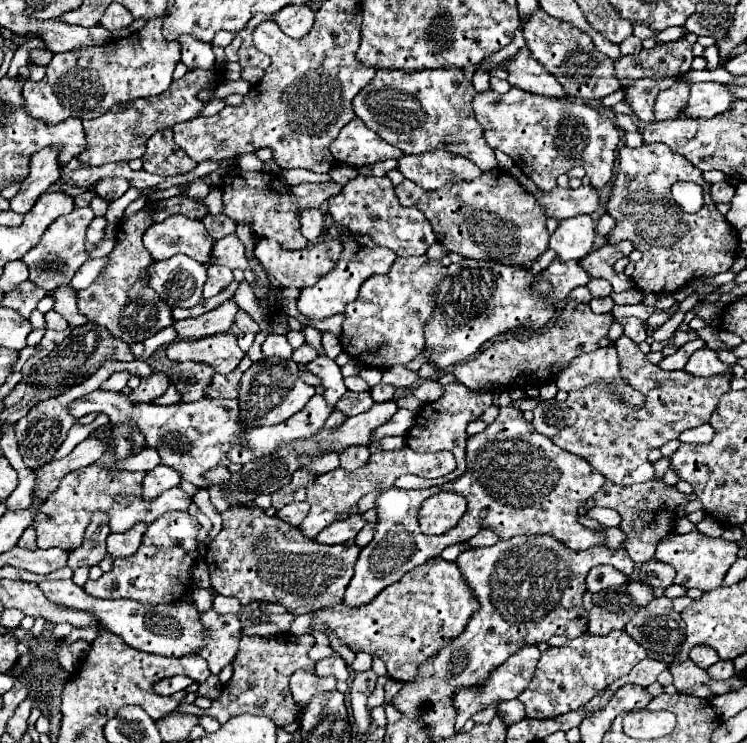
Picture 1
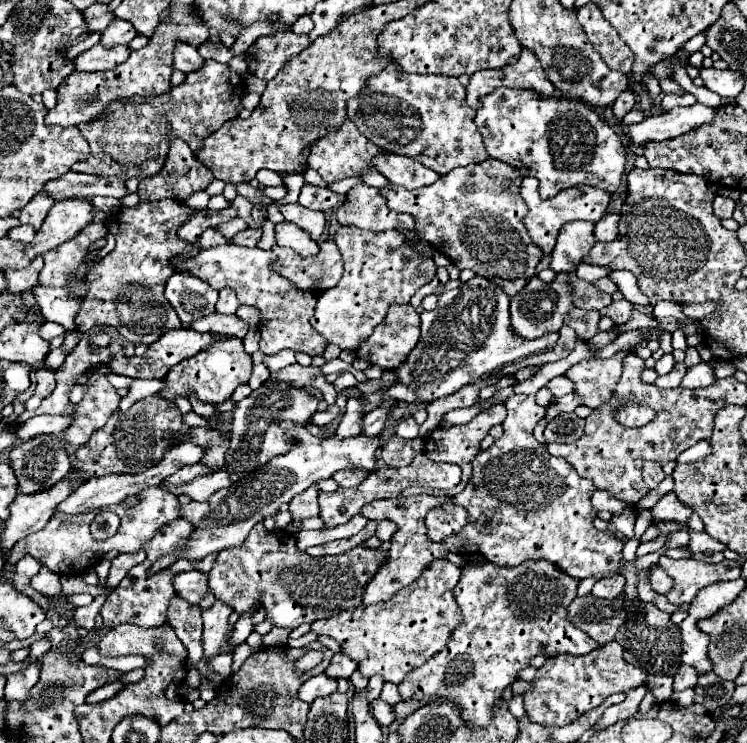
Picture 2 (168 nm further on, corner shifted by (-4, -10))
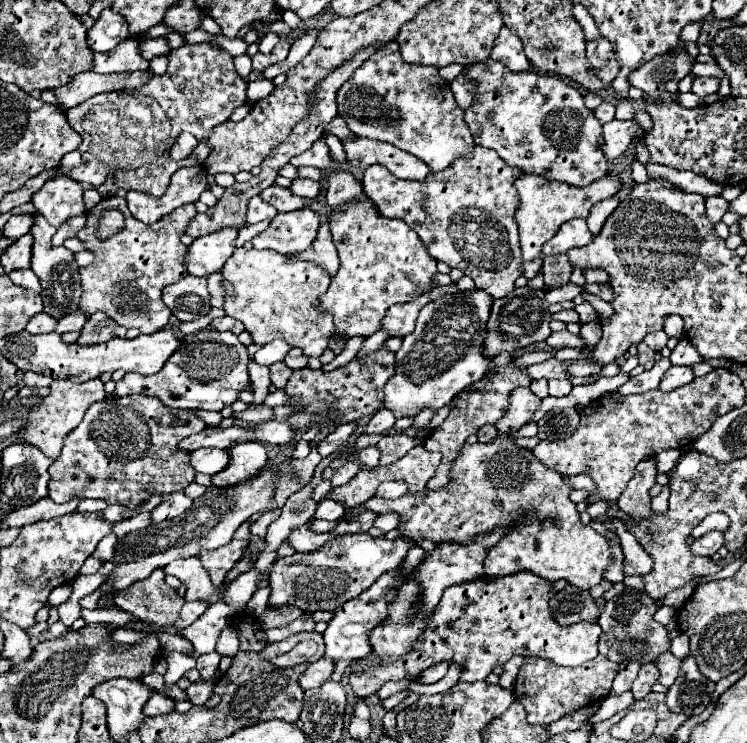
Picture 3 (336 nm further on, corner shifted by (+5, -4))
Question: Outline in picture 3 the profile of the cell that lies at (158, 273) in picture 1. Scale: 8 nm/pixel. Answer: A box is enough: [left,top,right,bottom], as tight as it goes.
[163,274,211,322]

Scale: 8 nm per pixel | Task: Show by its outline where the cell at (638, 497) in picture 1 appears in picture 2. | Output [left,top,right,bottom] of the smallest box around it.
[592,490,630,514]

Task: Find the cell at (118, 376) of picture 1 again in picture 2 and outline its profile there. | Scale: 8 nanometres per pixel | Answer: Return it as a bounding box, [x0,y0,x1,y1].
[60,376,120,446]

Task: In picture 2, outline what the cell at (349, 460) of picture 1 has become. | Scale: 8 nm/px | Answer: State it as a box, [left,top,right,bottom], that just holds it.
[332,470,366,486]

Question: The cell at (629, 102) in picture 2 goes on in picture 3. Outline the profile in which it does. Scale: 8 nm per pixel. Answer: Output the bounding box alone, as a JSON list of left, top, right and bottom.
[593,102,615,124]

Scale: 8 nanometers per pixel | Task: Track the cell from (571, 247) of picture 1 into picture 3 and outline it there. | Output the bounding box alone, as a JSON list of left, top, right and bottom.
[543,218,593,256]

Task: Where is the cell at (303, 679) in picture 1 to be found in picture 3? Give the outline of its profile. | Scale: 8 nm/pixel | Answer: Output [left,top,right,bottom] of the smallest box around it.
[299,658,333,690]

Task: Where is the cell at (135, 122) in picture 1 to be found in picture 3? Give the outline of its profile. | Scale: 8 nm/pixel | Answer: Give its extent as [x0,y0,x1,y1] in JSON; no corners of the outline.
[59,42,247,196]

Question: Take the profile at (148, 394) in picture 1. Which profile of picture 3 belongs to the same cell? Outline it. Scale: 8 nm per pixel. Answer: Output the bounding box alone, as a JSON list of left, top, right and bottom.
[49,396,205,508]

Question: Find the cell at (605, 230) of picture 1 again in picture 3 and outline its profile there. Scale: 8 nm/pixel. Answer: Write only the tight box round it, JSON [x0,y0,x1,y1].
[587,198,619,236]

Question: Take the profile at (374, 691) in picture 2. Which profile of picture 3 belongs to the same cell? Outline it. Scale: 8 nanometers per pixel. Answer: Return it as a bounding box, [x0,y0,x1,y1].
[375,680,409,700]

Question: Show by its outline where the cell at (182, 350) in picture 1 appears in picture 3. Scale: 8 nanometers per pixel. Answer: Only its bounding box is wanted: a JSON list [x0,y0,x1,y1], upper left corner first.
[115,330,249,412]

